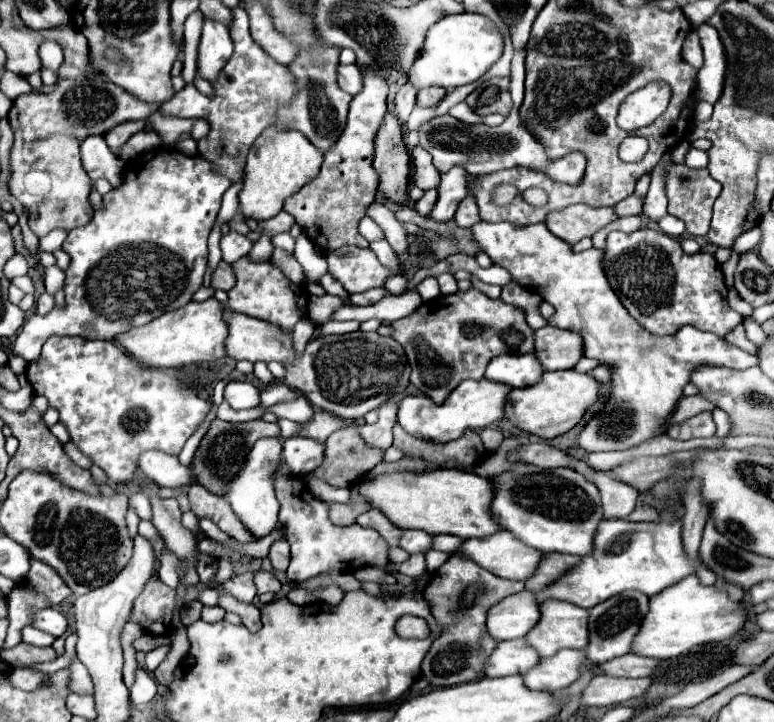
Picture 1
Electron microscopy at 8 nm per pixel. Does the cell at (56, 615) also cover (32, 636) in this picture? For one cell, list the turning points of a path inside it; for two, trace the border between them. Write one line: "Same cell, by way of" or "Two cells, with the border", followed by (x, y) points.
Two cells, with the border (32, 624), (34, 625), (34, 628), (43, 630), (44, 632), (48, 632), (48, 634), (51, 634), (52, 636), (54, 636), (54, 638), (57, 638)

